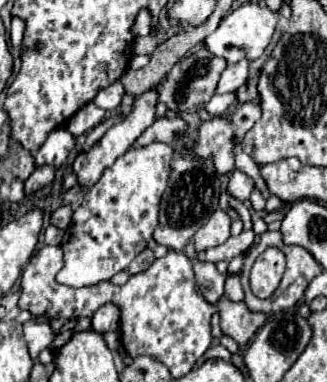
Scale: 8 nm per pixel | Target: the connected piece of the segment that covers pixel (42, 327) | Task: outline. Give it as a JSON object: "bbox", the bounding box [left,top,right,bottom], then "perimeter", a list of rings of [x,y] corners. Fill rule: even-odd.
{"bbox":[23,320,57,358],"perimeter":[[[27,320],[23,324],[23,332],[25,332],[25,340],[29,344],[29,354],[33,358],[37,358],[37,354],[41,350],[49,348],[49,344],[57,336],[57,332],[53,332],[47,322],[37,322],[37,320]]]}

